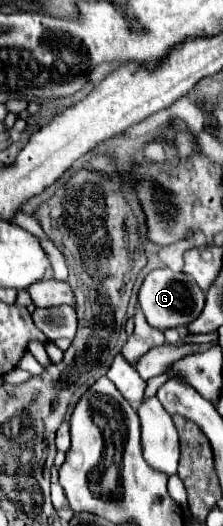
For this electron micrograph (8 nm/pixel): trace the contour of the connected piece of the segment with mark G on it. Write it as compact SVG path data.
M155 269L151 271L139 291L139 305L147 323L159 331L165 329L185 329L191 321L195 321L205 305L205 295L197 285L193 285L193 277L185 277L185 273L175 273L171 269Z

